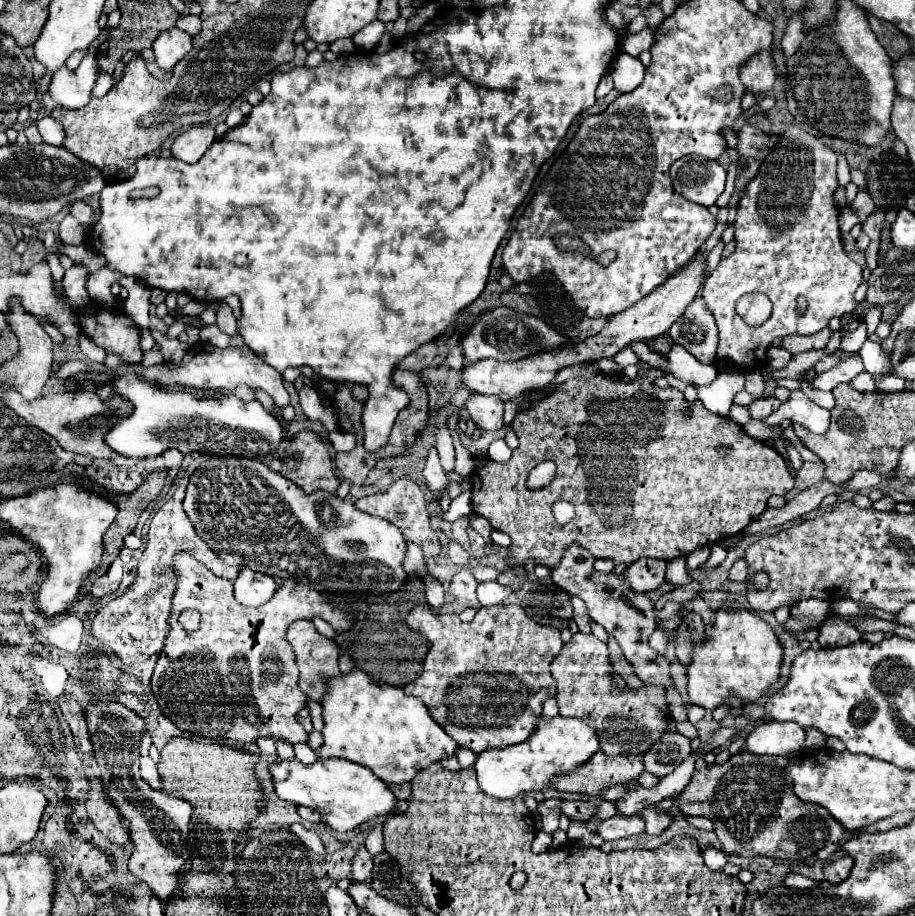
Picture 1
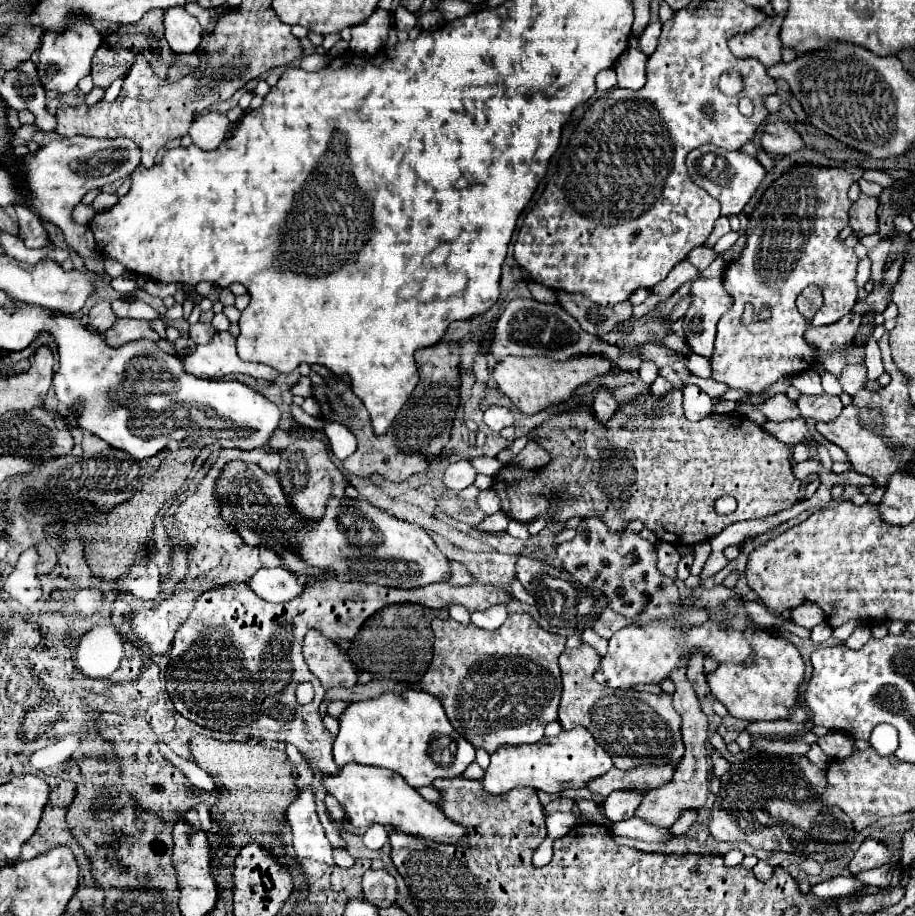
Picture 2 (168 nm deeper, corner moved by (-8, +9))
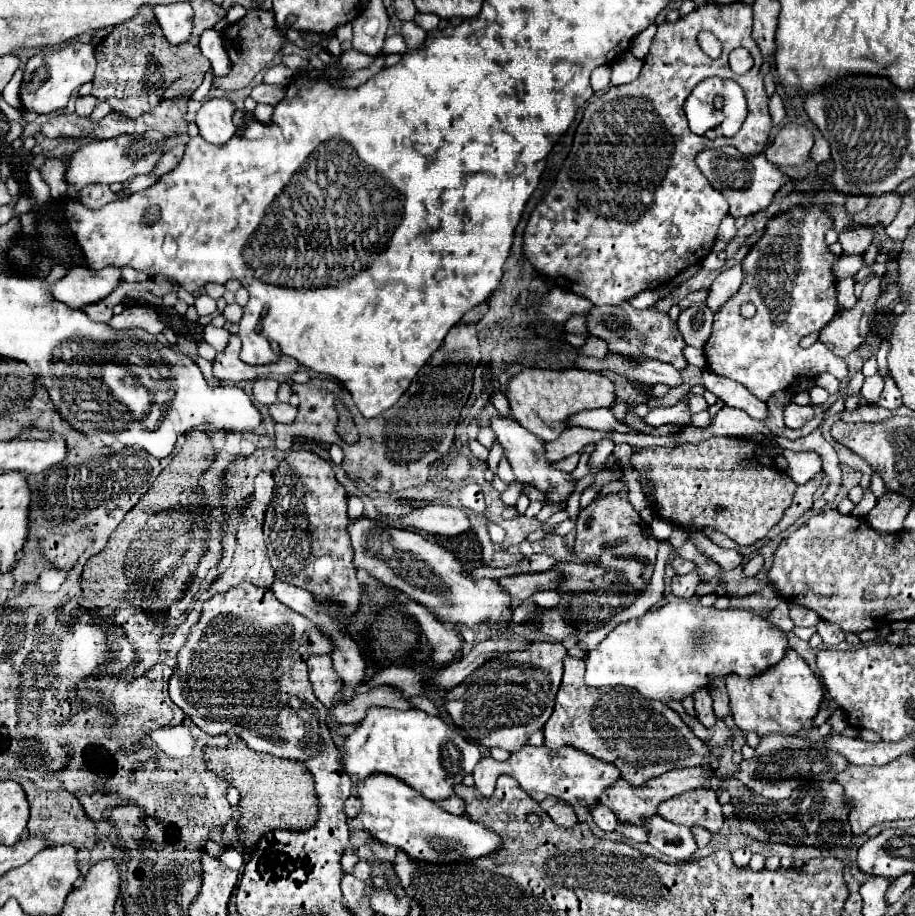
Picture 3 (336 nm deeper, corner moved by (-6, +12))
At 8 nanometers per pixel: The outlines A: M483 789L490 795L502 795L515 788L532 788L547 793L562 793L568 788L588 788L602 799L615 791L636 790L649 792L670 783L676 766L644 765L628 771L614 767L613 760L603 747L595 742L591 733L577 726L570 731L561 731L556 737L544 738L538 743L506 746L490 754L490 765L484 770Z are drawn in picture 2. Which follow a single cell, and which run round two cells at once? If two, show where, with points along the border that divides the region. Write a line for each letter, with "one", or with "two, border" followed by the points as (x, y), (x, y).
A: two, border (613, 765), (606, 772), (594, 778), (588, 785)

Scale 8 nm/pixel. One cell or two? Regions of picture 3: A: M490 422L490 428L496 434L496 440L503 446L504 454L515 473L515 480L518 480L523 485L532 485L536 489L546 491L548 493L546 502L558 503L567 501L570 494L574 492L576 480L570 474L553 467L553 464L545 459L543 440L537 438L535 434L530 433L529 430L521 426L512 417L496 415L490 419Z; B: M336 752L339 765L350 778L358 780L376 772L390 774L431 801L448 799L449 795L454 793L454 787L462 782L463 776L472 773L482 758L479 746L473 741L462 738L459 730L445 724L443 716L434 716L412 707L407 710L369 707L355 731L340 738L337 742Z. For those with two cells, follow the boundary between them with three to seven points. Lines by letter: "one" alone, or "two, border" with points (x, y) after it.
A: one
B: one

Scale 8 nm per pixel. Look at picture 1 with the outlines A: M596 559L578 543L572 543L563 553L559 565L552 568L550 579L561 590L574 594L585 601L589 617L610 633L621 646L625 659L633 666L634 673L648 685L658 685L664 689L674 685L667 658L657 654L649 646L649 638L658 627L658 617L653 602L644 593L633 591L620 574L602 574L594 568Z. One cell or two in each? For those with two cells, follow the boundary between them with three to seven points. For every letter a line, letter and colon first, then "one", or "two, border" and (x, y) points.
A: one

